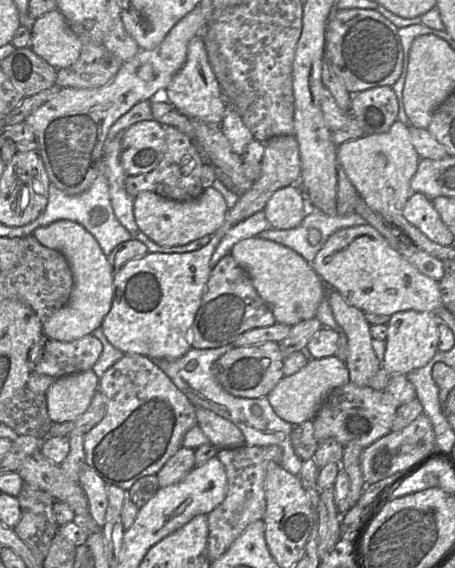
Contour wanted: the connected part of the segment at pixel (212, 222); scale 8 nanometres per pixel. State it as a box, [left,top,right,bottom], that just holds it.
[133,187,228,247]

